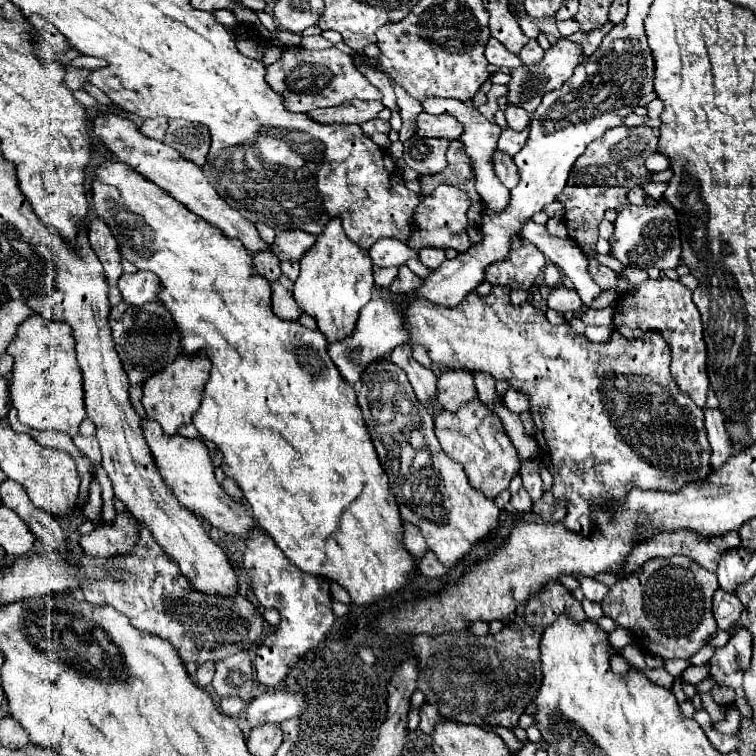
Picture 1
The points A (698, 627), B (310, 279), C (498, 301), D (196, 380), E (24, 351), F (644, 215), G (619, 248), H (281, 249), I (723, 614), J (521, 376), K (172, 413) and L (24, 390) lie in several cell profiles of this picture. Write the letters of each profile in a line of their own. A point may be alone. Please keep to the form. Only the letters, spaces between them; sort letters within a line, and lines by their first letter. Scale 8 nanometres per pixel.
A
B
C J
D K
E L
F G
H
I

